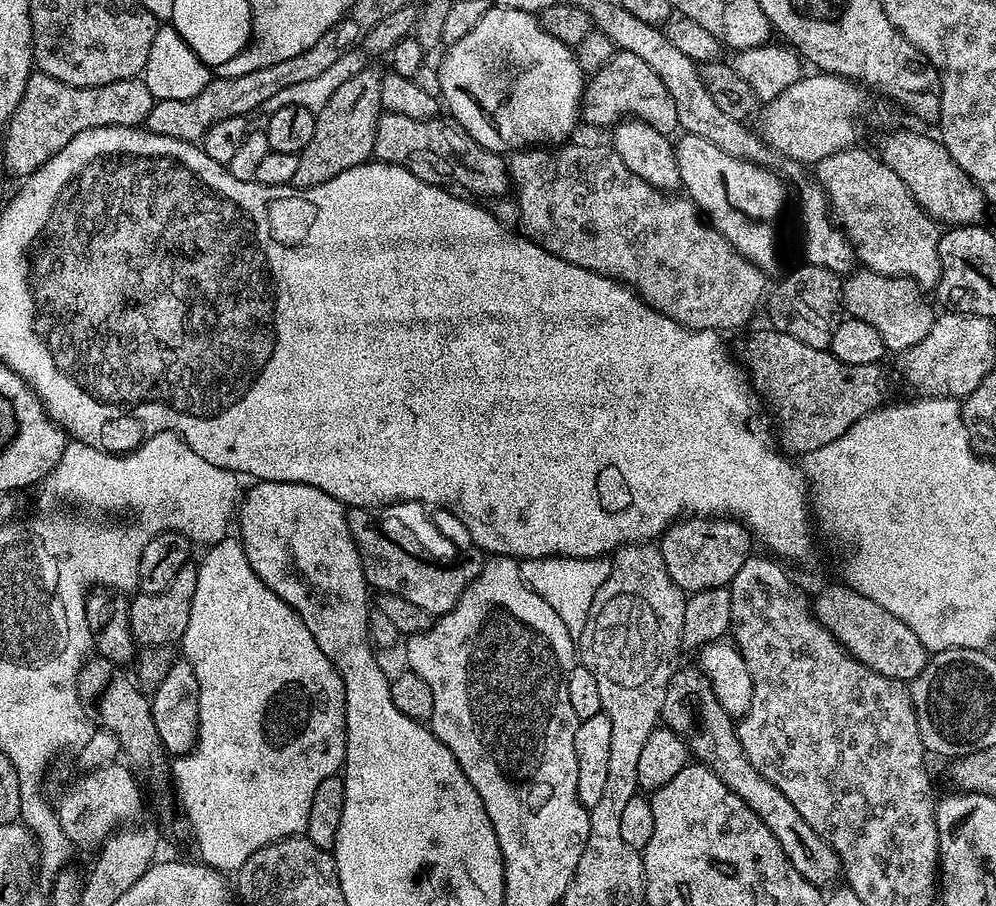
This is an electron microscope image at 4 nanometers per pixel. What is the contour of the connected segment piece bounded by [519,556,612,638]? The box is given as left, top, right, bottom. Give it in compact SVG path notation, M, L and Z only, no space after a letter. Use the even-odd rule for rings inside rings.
M547 556L537 560L519 561L522 578L546 602L550 602L558 618L566 622L566 630L574 638L580 637L582 630L586 630L586 618L590 618L590 606L594 606L594 594L602 590L602 582L612 569L611 559L595 556L593 560L586 558L570 558L569 556Z

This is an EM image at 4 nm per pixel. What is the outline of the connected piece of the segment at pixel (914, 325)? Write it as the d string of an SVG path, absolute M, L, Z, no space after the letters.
M856 270L843 281L842 308L851 319L870 322L882 338L889 353L903 354L918 346L937 318L930 305L924 301L925 293L910 276L887 276L867 270Z

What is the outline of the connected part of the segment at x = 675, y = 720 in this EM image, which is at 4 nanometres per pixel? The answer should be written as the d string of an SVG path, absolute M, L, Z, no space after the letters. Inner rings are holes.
M695 667L692 668L685 672L677 671L668 683L662 713L663 723L685 737L689 753L714 774L718 774L720 781L732 792L736 792L738 798L745 800L750 810L758 814L758 818L762 818L770 834L778 838L778 846L782 846L790 866L794 866L794 870L798 870L798 874L802 874L806 882L817 886L835 885L842 876L838 854L823 838L814 834L814 830L810 830L810 822L806 822L806 818L802 818L802 814L794 810L790 800L766 777L758 774L758 770L754 770L742 750L742 742L738 742L733 717L722 710L708 681Z

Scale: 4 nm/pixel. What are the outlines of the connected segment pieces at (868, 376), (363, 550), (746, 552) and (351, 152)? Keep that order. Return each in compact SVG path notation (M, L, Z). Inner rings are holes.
M767 331L756 332L752 340L745 342L743 363L770 412L772 407L778 440L785 453L807 454L818 450L842 438L858 418L885 403L888 376L880 364L850 366L833 356L831 351L806 346L806 342L798 342L798 338L790 338L790 334Z
M349 507L346 512L348 529L356 543L360 561L364 567L364 576L368 579L369 589L377 593L389 592L395 596L406 598L414 606L426 610L433 618L444 616L462 598L466 586L478 578L482 564L474 557L468 556L465 560L457 559L455 562L433 562L412 556L401 546L396 545L380 531L374 523L374 516L367 508Z
M689 515L670 525L658 540L658 547L662 560L666 562L668 573L673 582L686 594L731 585L734 574L742 570L742 562L746 562L753 551L752 544L754 545L753 537L740 521L722 516Z
M365 66L350 82L342 82L330 102L316 113L314 135L306 145L306 150L298 154L298 170L294 173L291 187L307 190L338 178L346 170L359 164L367 164L374 156L374 134L382 115L382 72L372 66Z

